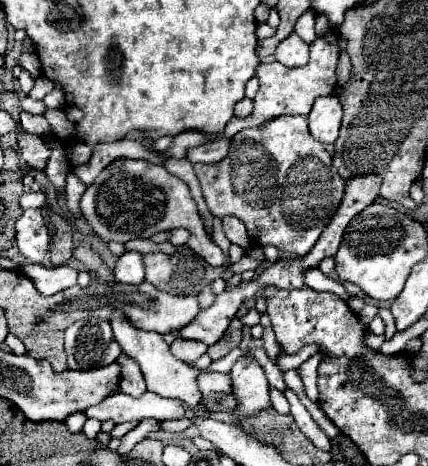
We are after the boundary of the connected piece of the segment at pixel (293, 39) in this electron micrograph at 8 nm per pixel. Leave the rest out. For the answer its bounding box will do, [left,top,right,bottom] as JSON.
[274,34,310,66]

